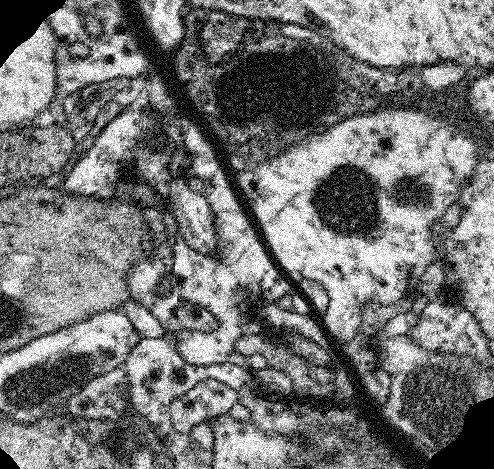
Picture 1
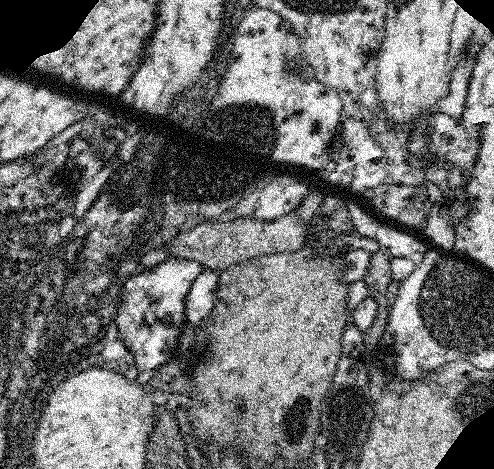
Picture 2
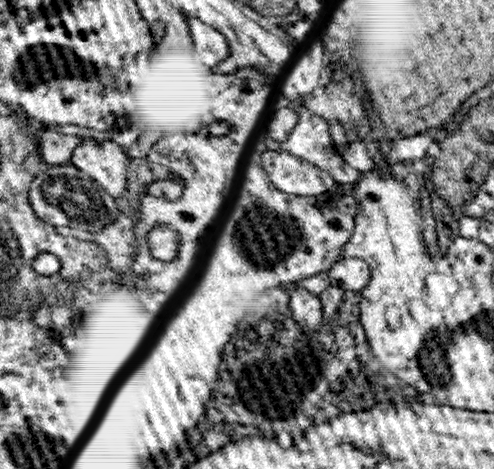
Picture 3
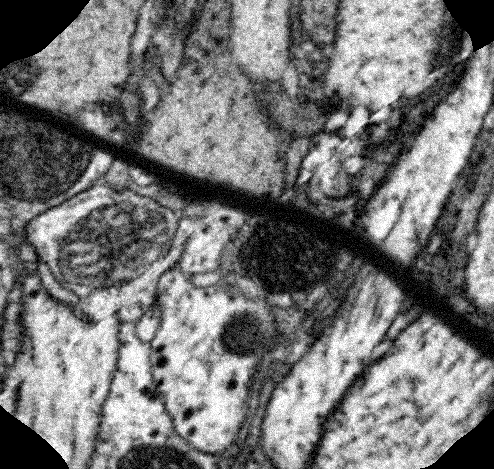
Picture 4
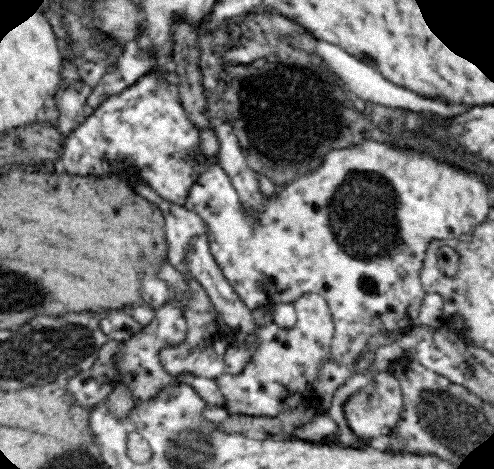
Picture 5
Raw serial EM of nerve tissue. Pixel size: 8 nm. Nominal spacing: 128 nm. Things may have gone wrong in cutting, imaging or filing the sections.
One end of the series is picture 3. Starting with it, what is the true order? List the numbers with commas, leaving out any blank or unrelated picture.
3, 1, 5, 2, 4

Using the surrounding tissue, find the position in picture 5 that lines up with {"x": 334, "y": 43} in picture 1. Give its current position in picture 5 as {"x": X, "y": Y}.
{"x": 355, "y": 57}

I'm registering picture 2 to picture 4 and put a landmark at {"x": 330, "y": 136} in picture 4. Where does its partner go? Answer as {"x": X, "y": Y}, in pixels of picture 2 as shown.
{"x": 161, "y": 349}

